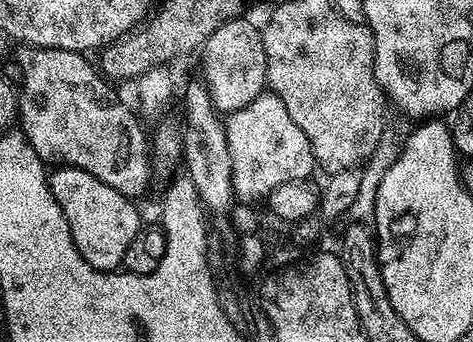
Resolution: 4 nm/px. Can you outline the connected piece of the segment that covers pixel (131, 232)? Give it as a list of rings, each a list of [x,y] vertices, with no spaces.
[[[61,166],[53,170],[49,174],[48,184],[70,225],[78,253],[82,253],[82,257],[86,257],[86,261],[94,265],[94,269],[117,270],[123,264],[130,241],[134,241],[142,226],[137,204],[118,193],[118,189],[110,189],[110,185],[98,181],[98,177],[77,167]]]

